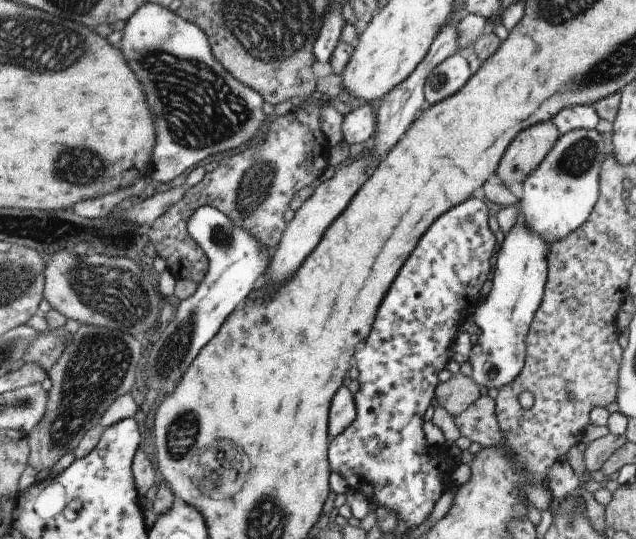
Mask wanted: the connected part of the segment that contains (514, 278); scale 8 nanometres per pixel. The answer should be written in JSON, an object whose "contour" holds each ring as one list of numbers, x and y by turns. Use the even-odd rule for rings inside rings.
{"contour":[[518,211,518,220,496,253,493,288,472,317,481,334,471,347,468,361,473,371,472,378,480,386,499,389,511,384,523,369,525,338,534,313,541,305,548,280,549,251,550,243,544,242,539,234,534,234,519,217]]}

